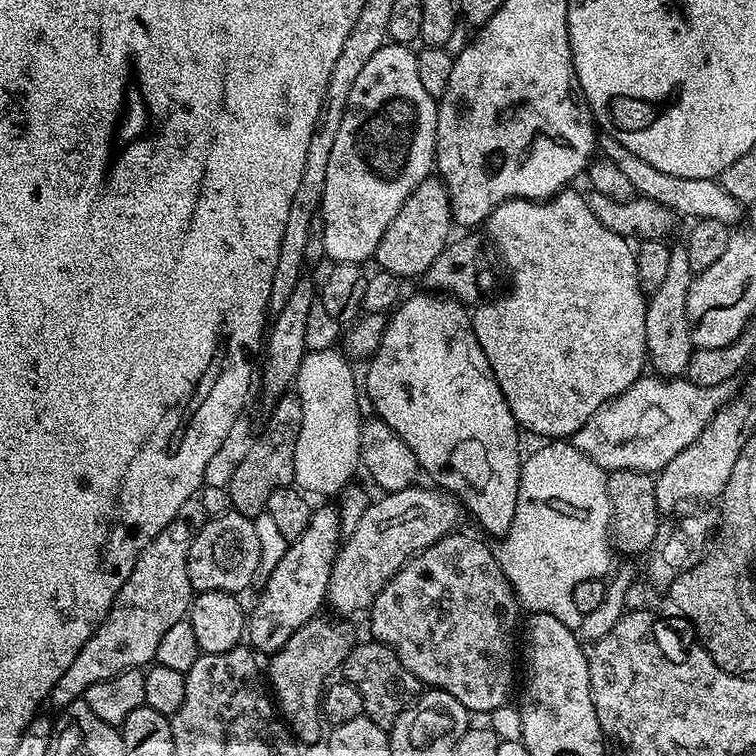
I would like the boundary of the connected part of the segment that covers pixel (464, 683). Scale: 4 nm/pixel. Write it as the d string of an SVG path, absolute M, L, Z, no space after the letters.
M457 530L442 537L438 542L434 542L429 548L406 561L398 570L398 574L394 574L394 578L390 578L390 582L378 594L378 598L370 609L371 635L380 643L390 646L394 650L394 654L398 654L402 666L406 666L406 670L410 670L410 674L418 677L421 685L427 686L429 689L441 688L446 694L454 694L454 698L458 698L458 702L462 702L462 706L466 706L469 713L491 714L498 706L509 703L511 697L508 695L512 692L512 679L516 676L516 619L522 615L522 612L518 607L515 590L512 589L506 574L502 574L502 566L496 561L495 551L491 547L487 548L482 541L475 540L472 536L463 536L462 532Z

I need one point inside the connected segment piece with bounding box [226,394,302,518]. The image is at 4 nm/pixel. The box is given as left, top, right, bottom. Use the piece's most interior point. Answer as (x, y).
(268, 464)

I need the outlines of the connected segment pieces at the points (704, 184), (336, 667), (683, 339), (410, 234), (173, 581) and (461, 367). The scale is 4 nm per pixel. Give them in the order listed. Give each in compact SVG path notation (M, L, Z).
M607 130L599 133L598 152L603 159L614 162L614 166L622 170L622 175L630 181L632 191L637 197L658 202L676 213L677 217L692 216L693 221L713 220L729 226L736 226L739 220L745 219L745 205L740 204L738 198L730 198L730 194L726 194L724 187L715 179L678 178L678 174L665 174L663 170L654 170L650 162L645 162L643 158L638 158L638 154L626 150L626 146L622 146L622 142L618 142L618 138L614 138L614 134Z
M317 618L294 630L286 646L271 653L269 660L272 661L266 664L266 680L274 703L284 723L301 745L316 744L319 740L321 743L326 732L326 728L320 725L325 687L335 677L332 675L341 671L345 658L354 647L352 628L348 625L351 623L340 618L331 619Z
M683 246L672 248L670 263L666 279L662 286L654 290L648 297L646 310L646 346L648 347L647 359L653 373L664 378L680 378L687 373L688 363L694 351L694 345L688 329L688 315L686 314L686 294L693 278L690 258L686 258Z
M424 180L412 191L410 198L402 202L402 210L398 210L394 222L386 226L386 234L382 234L382 242L378 242L376 247L375 263L380 263L377 265L383 271L401 278L423 277L434 258L438 258L438 254L442 254L444 247L450 243L452 228L454 229L452 200L448 197L443 180Z
M199 498L182 502L178 514L147 544L130 570L130 578L118 590L106 618L92 632L92 637L78 650L74 662L66 666L66 674L54 682L50 693L51 703L62 709L70 702L81 699L84 691L94 682L114 678L127 668L143 669L156 658L158 642L174 622L187 617L194 599L188 573L188 555L196 532L209 520L208 511Z
M420 290L417 296L401 299L397 303L394 311L387 317L384 325L384 333L382 334L382 342L378 346L378 350L367 361L368 377L363 377L362 384L368 387L368 396L366 392L366 400L372 403L375 415L382 422L386 422L386 426L390 426L390 430L394 430L394 434L398 434L398 438L402 438L402 442L406 442L406 446L410 446L410 450L416 456L417 465L429 476L431 483L435 487L452 493L465 509L472 511L472 516L495 538L502 538L510 530L510 522L514 522L514 506L518 506L518 486L520 485L520 466L522 463L522 451L520 452L520 435L521 429L516 423L514 414L510 410L510 406L506 402L506 398L502 394L502 390L498 386L498 378L494 378L494 370L490 370L490 362L486 362L486 354L482 354L482 346L478 346L478 338L472 329L472 317L469 309L460 301L452 299L451 296L437 294L431 290Z

